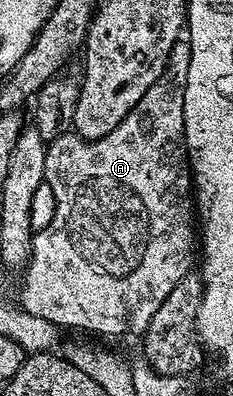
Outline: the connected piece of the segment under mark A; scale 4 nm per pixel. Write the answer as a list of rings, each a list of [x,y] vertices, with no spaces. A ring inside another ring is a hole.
[[[178,40],[174,45],[169,63],[161,78],[156,81],[135,103],[135,107],[111,131],[111,135],[103,135],[103,139],[88,141],[78,133],[68,132],[59,135],[45,146],[45,183],[51,185],[55,195],[55,213],[51,223],[43,230],[34,232],[33,256],[24,266],[25,282],[21,285],[19,304],[31,315],[39,315],[39,319],[47,319],[59,327],[69,329],[86,329],[89,333],[106,333],[109,337],[121,337],[124,333],[144,334],[147,323],[151,323],[151,315],[159,311],[159,303],[171,295],[175,283],[191,272],[195,265],[195,254],[199,249],[199,225],[195,220],[195,190],[193,187],[193,170],[189,168],[189,149],[185,146],[185,124],[183,123],[183,91],[187,83],[187,67],[191,63],[191,47],[188,40]]]

